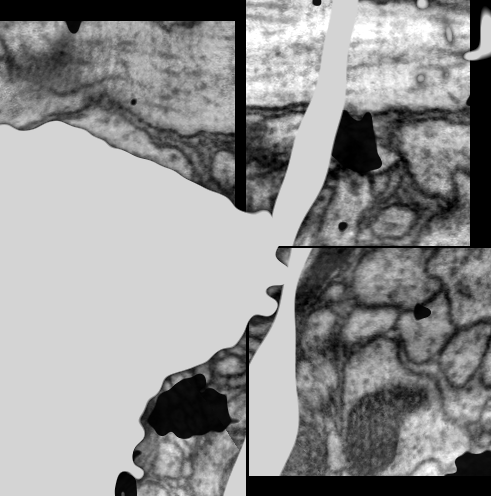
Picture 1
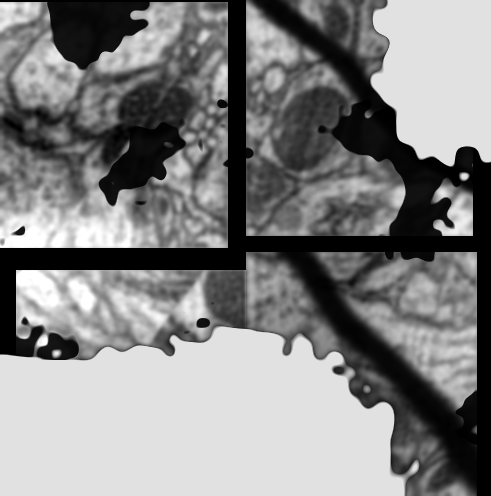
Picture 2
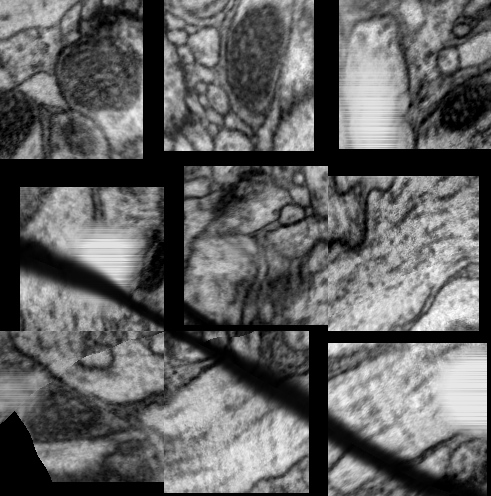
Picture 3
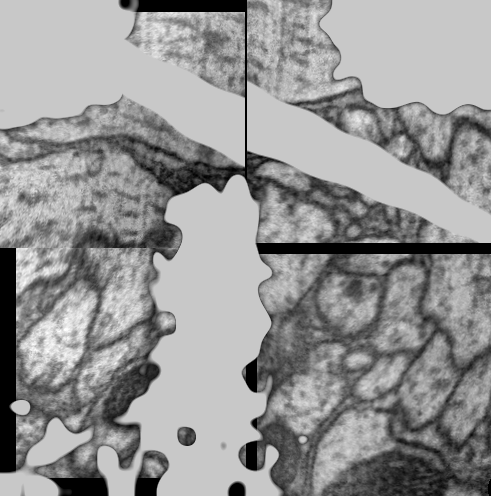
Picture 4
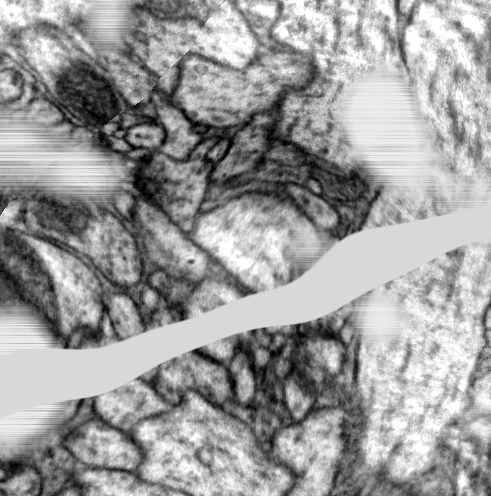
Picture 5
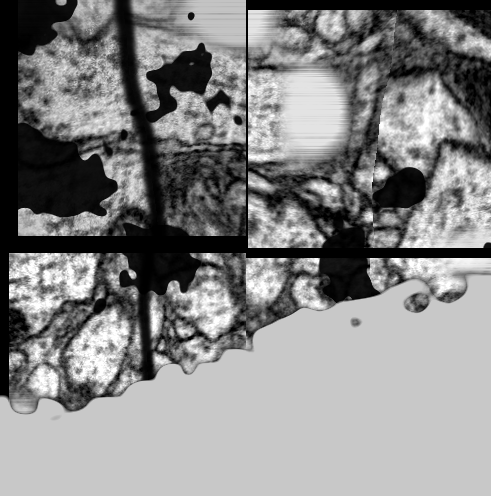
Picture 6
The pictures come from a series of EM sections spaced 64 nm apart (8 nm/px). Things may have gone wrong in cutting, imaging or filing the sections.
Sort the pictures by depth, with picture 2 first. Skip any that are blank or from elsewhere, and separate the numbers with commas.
2, 6, 4, 5, 3, 1

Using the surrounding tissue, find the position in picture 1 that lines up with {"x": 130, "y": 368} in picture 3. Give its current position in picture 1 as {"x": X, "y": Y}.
{"x": 435, "y": 152}

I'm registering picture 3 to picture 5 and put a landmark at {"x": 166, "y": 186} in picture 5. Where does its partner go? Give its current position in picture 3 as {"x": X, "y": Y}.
{"x": 239, "y": 203}

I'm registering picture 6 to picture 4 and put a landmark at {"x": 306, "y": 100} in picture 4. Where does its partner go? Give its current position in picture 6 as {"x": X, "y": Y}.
{"x": 253, "y": 163}

